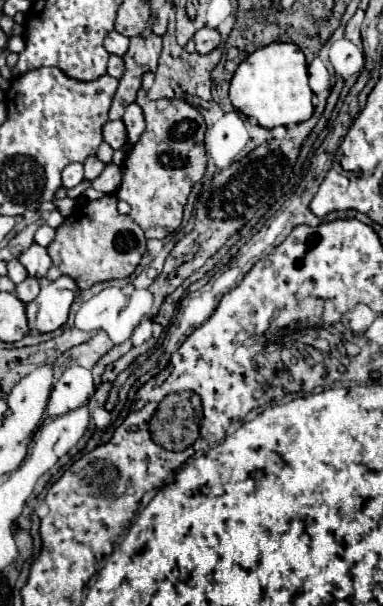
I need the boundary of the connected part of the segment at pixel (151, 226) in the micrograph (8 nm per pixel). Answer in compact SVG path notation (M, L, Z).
M140 90L136 104L144 112L146 130L122 162L122 184L116 196L130 204L130 216L146 232L146 238L164 240L178 230L188 194L206 172L206 122L194 106L180 98L150 100L146 92Z

